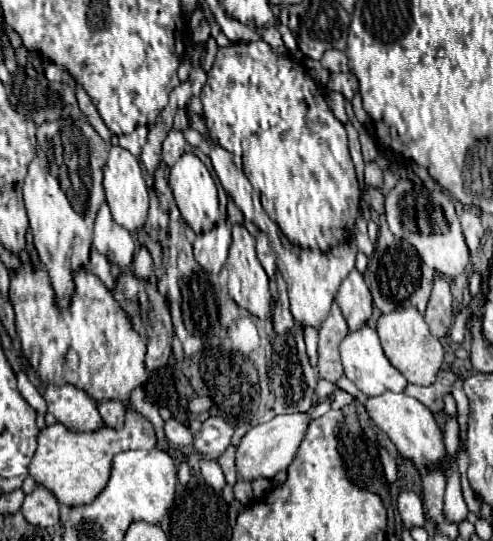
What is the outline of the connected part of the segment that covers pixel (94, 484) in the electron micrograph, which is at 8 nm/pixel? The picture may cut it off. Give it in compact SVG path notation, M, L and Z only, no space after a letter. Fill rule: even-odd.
M129 408L125 414L125 424L119 430L101 426L95 432L71 432L63 424L53 424L41 430L37 442L37 452L29 464L31 478L49 488L61 504L77 506L89 504L105 488L115 454L135 448L153 450L157 444L157 434L149 420Z

